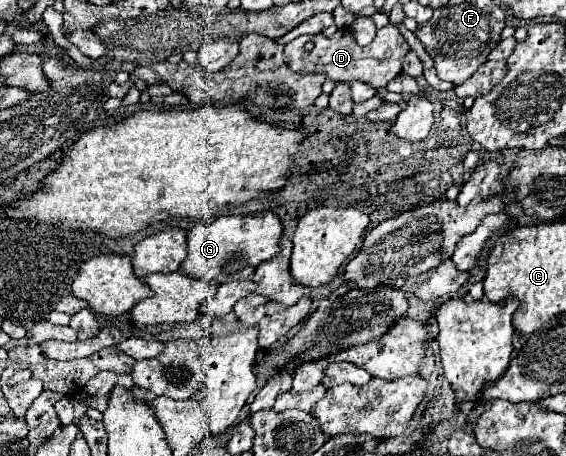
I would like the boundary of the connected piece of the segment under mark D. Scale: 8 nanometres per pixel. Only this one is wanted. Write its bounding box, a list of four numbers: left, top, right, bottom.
[285,24,409,88]

